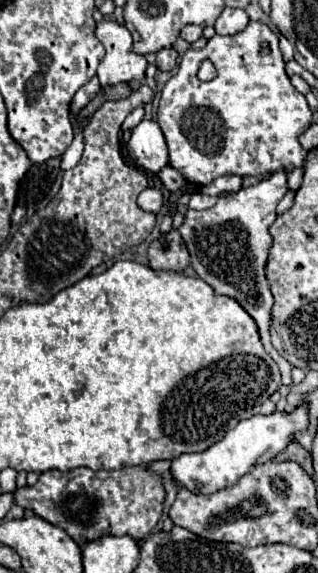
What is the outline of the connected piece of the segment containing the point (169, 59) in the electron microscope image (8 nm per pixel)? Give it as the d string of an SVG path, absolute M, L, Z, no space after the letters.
M162 49L156 53L156 67L160 71L170 71L176 65L176 57L178 53L174 49Z

